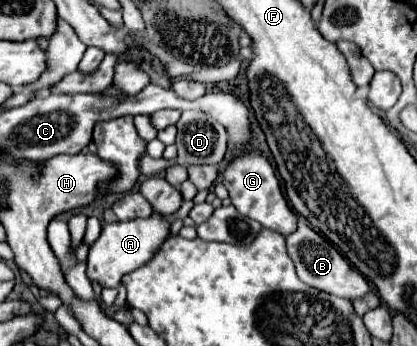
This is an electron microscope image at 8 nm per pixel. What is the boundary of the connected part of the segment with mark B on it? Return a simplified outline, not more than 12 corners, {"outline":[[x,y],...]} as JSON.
{"outline":[[304,216],[286,236],[304,284],[348,298],[366,278]]}

